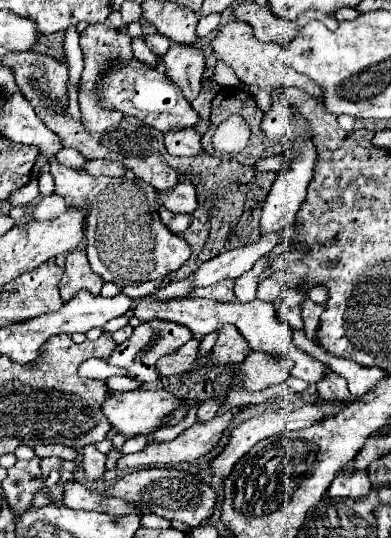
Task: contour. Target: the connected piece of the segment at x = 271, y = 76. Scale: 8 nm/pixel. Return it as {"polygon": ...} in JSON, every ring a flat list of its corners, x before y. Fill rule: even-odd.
{"polygon":[[234,20,234,22,224,24,218,30,218,34,212,38,210,46,214,50,216,60,228,64,244,84,258,86,258,88,268,88,268,86,284,86,284,88,288,88,288,86,296,86,296,88,306,90,310,96,320,98,320,88,308,76,298,74,290,66,280,62,280,54,284,52,284,48,280,44,274,44,274,42,268,42,268,44,258,42,252,36,252,30,250,30,250,26,246,22]]}

